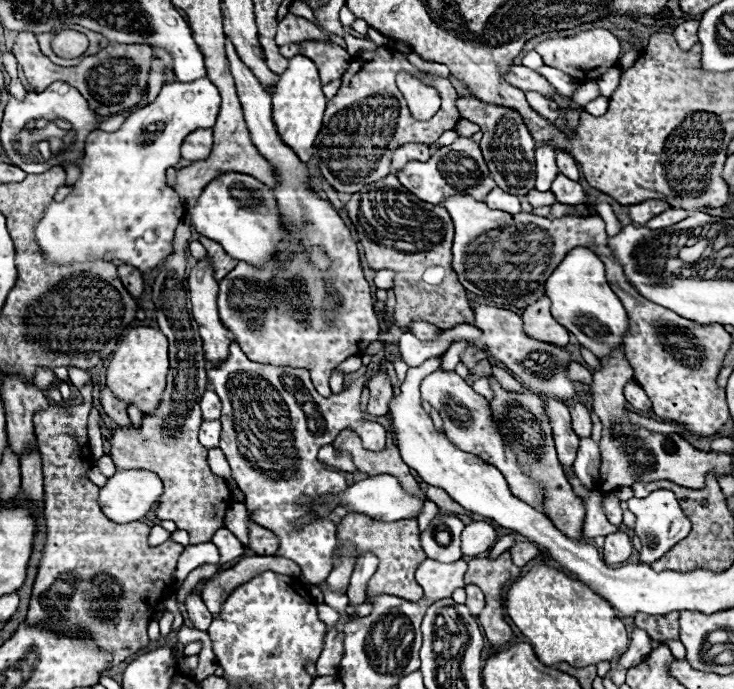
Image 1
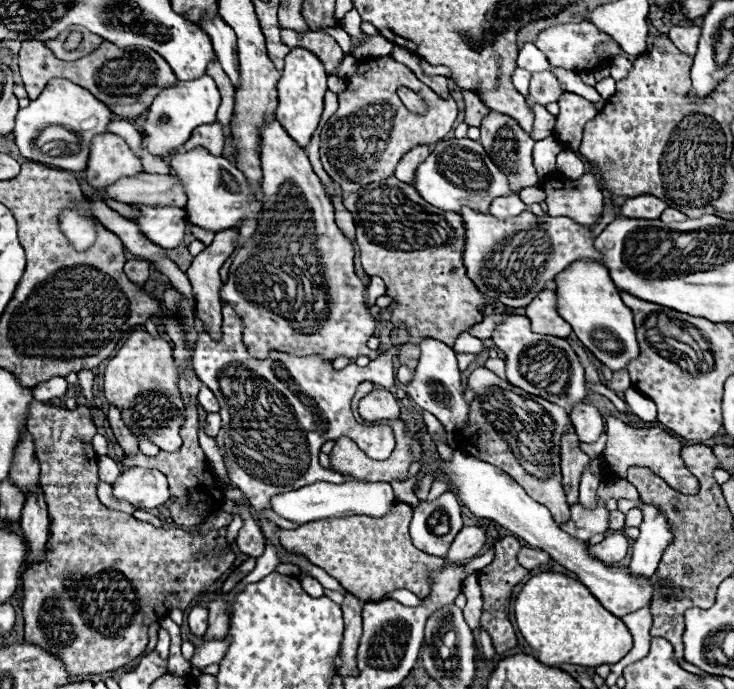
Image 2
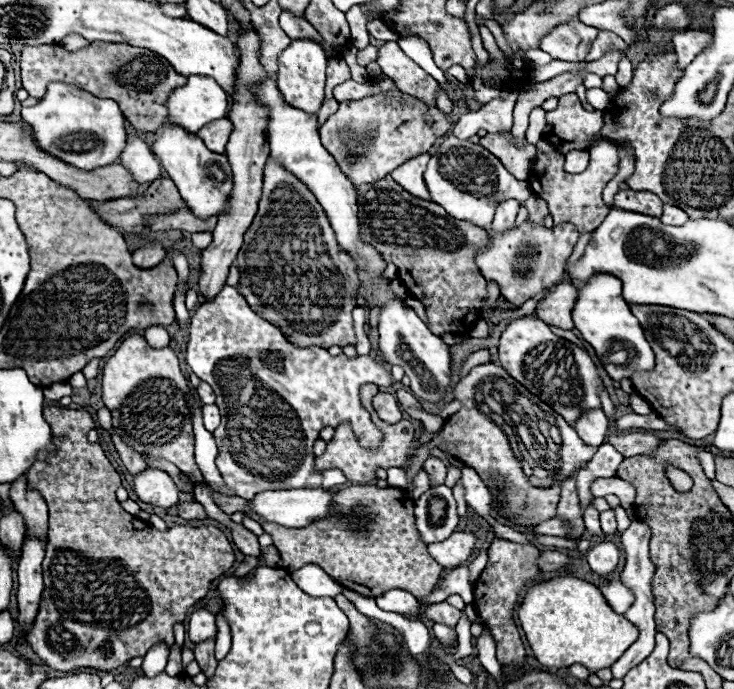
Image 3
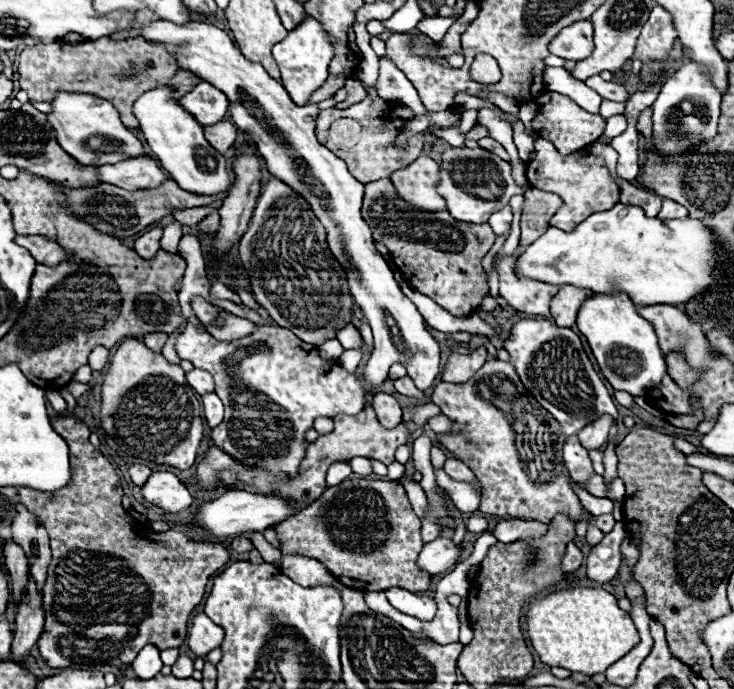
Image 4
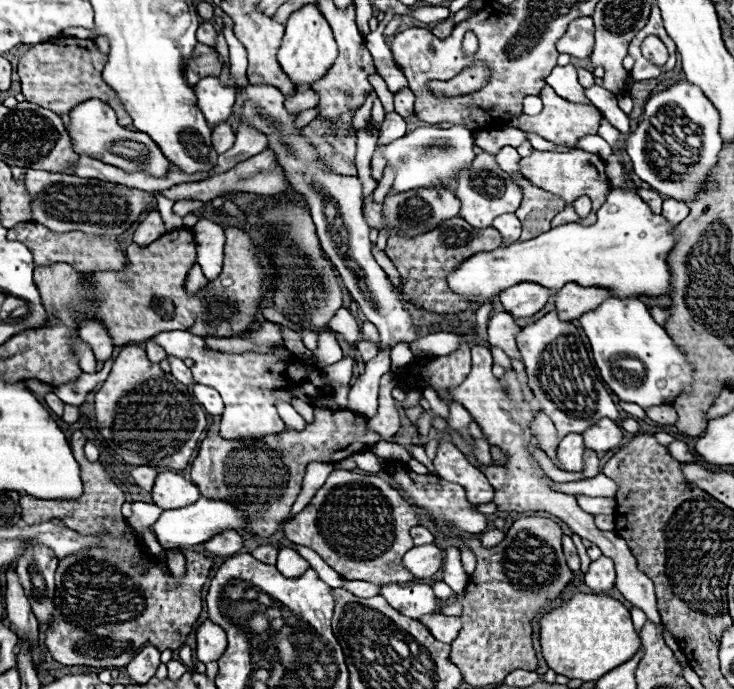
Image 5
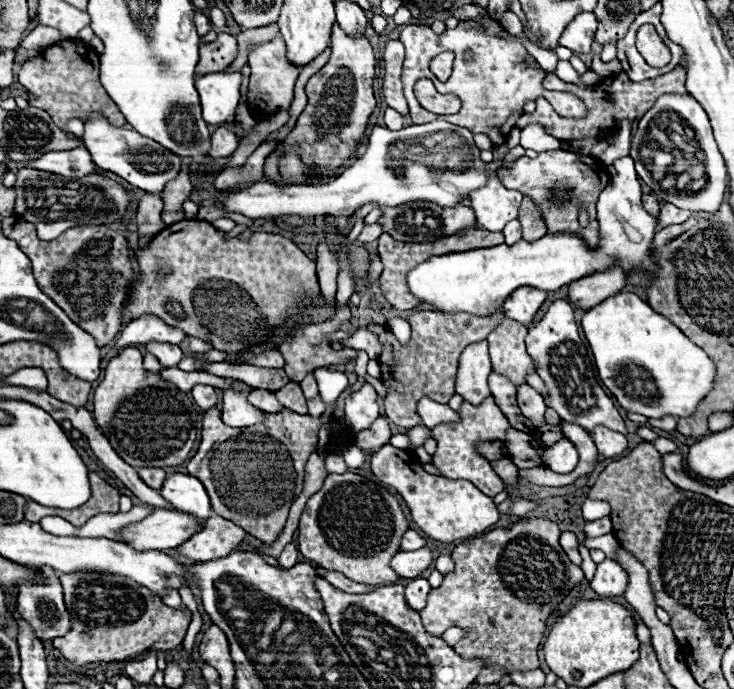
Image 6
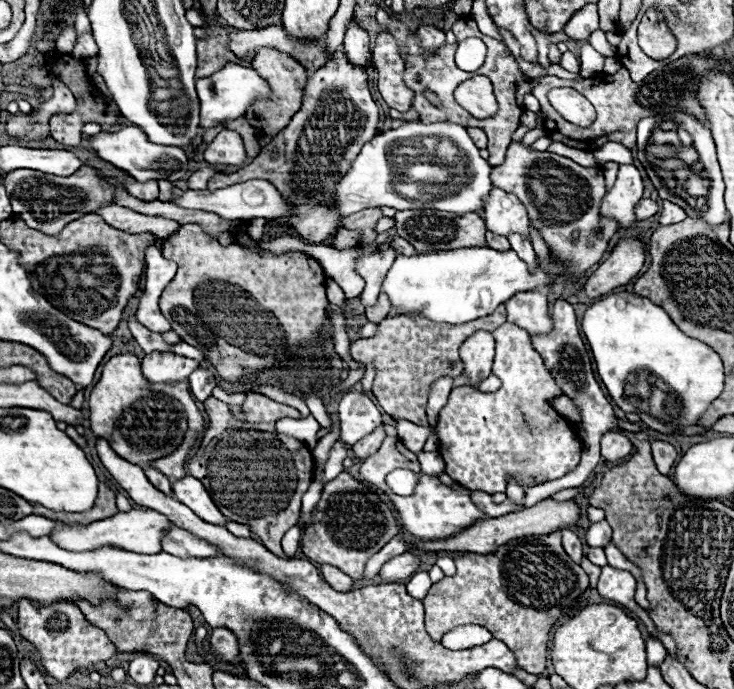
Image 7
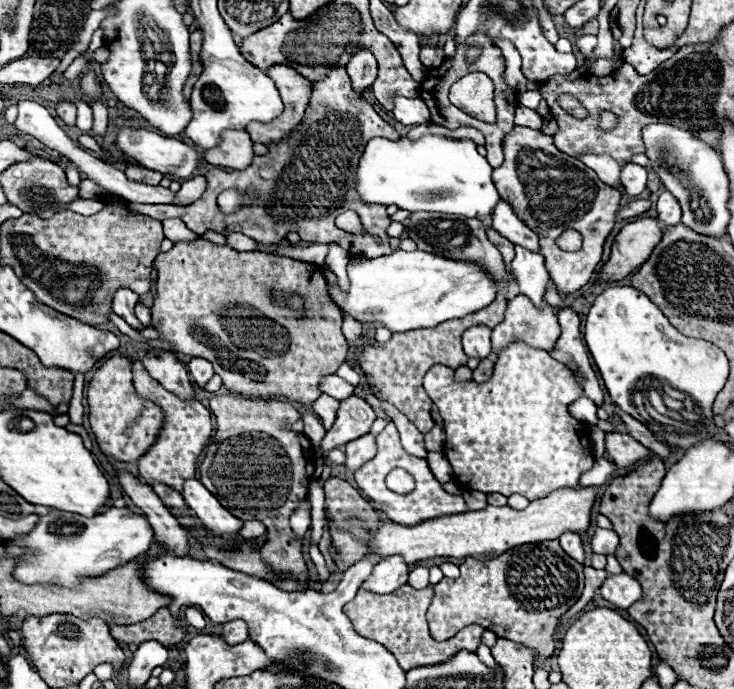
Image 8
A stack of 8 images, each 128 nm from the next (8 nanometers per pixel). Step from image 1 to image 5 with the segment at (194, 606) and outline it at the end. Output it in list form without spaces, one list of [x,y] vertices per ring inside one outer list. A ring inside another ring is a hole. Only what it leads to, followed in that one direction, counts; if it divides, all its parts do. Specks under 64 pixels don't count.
[[[210,620],[200,624],[200,628],[196,632],[196,638],[198,638],[196,656],[198,656],[200,662],[206,662],[206,664],[214,662],[226,650],[226,632],[220,626],[212,624]]]

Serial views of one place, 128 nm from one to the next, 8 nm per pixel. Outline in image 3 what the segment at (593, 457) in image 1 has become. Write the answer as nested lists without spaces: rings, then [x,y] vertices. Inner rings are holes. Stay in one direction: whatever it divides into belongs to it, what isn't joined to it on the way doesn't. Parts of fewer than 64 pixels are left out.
[[[590,504],[586,514],[584,514],[584,524],[586,524],[586,530],[594,536],[602,536],[602,528],[600,528],[600,522],[598,522],[598,512],[594,510],[594,506]]]

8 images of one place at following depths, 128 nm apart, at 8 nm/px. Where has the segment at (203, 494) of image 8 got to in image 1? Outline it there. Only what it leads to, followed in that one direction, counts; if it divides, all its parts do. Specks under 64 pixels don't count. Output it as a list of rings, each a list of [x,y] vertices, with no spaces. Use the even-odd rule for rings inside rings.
[[[120,470],[108,478],[98,502],[112,522],[126,524],[144,518],[156,506],[162,492],[164,484],[158,474],[148,470]]]

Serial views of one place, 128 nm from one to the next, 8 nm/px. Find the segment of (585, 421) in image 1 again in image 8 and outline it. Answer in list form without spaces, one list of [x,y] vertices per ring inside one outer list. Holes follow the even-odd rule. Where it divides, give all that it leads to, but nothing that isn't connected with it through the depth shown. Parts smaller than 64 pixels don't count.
[[[606,434],[606,450],[610,454],[610,460],[614,460],[620,468],[630,468],[650,456],[650,450],[636,442],[628,434]]]

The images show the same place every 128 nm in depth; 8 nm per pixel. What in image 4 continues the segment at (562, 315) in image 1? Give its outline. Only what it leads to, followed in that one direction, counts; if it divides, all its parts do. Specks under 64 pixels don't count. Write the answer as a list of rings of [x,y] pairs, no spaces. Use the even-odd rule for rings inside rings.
[[[594,294],[594,298],[582,304],[576,326],[586,336],[600,372],[614,390],[622,390],[632,396],[644,396],[648,388],[660,386],[662,378],[668,374],[654,326],[640,318],[636,306],[626,294]]]

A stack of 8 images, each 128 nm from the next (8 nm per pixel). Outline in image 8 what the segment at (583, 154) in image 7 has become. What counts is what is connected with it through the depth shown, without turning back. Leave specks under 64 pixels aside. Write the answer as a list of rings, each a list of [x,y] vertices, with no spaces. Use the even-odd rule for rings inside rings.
[[[586,154],[584,158],[580,156],[580,160],[588,166],[588,168],[592,168],[608,186],[622,186],[622,182],[620,182],[620,170],[622,170],[622,166],[614,160],[614,158],[610,158],[610,156],[594,156],[594,154]]]

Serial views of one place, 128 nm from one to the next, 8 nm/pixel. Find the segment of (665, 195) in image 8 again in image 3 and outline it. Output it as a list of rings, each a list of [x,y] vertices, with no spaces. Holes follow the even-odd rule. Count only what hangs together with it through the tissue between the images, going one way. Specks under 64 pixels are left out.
[[[664,204],[664,214],[660,216],[660,220],[666,224],[684,224],[688,220],[688,214],[676,206]]]

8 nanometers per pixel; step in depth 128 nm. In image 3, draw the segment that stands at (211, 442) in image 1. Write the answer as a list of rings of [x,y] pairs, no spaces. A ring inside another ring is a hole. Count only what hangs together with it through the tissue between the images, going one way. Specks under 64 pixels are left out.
[[[204,404],[202,406],[202,416],[204,416],[204,426],[208,432],[216,430],[218,424],[220,424],[220,412],[218,412],[218,406],[216,404]]]

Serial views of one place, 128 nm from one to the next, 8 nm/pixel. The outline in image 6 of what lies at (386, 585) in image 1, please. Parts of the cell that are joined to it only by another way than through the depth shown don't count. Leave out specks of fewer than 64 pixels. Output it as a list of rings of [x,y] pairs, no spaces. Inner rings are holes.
[[[328,474],[324,480],[322,488],[306,502],[306,508],[300,518],[300,528],[298,528],[298,550],[302,552],[304,558],[310,562],[326,568],[326,570],[336,570],[342,572],[344,576],[352,578],[354,582],[360,584],[392,584],[398,580],[394,570],[390,568],[392,554],[398,552],[400,548],[400,536],[408,530],[408,520],[402,512],[400,502],[382,486],[352,474]]]

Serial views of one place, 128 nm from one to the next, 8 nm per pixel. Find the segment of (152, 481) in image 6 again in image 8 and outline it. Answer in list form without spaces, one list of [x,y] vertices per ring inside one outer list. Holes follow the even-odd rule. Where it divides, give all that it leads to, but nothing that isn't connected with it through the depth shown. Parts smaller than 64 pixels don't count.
[[[156,482],[152,488],[154,488],[154,492],[162,498],[162,502],[164,502],[166,508],[178,508],[180,512],[188,512],[184,498],[182,498],[176,490],[172,490],[172,488],[164,486],[164,484],[158,484],[158,482]]]

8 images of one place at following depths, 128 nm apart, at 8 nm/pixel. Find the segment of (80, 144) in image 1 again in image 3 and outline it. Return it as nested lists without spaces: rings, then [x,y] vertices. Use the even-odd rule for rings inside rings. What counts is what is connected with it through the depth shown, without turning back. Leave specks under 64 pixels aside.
[[[52,82],[48,86],[46,96],[38,102],[38,106],[28,106],[28,108],[22,106],[21,117],[32,126],[36,142],[44,148],[44,151],[82,170],[114,164],[126,146],[124,116],[120,114],[118,104],[108,98],[96,98],[90,92],[72,84]],[[68,134],[92,134],[94,138],[98,138],[98,146],[90,152],[80,152],[80,154],[66,152],[62,149],[61,138],[66,138]]]

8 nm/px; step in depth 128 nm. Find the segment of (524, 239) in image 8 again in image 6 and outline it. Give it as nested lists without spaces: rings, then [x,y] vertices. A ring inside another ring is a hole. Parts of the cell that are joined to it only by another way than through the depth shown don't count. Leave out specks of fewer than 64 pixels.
[[[496,174],[488,180],[488,184],[470,196],[470,206],[476,214],[478,226],[490,232],[502,232],[510,220],[518,218],[522,194],[516,190],[508,190],[500,184]]]

